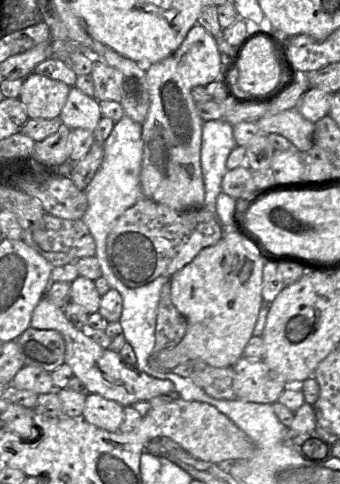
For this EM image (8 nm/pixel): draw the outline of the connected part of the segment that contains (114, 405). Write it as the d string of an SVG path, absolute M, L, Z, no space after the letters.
M89 393L86 396L82 418L108 432L117 432L124 420L124 406L101 395Z

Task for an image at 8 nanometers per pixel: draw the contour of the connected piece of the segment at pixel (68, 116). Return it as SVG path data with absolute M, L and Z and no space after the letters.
M76 86L71 87L59 116L60 121L71 130L82 128L94 132L101 118L100 102Z

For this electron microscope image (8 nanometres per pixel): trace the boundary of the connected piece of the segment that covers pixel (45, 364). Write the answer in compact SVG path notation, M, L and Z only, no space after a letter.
M28 327L18 338L24 365L54 371L64 363L65 341L56 330L41 330Z

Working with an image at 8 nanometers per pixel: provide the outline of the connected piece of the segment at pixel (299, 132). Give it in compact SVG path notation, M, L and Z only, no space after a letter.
M297 108L264 116L256 124L265 133L277 133L286 137L300 152L306 152L314 145L315 123L306 119Z

